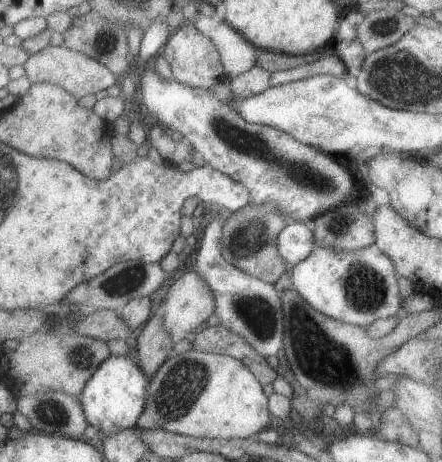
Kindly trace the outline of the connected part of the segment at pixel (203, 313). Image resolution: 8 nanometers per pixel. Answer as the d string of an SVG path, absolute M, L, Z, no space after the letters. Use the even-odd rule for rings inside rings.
M196 268L171 284L165 314L175 342L192 339L195 330L217 312L214 288Z

